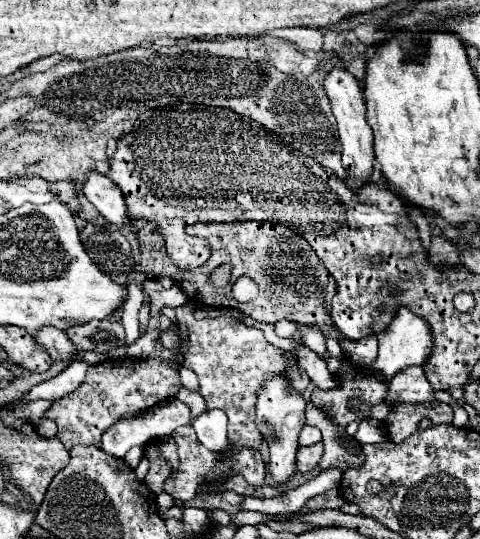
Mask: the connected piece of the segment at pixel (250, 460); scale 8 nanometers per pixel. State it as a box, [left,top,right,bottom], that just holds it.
[164,426,266,501]

